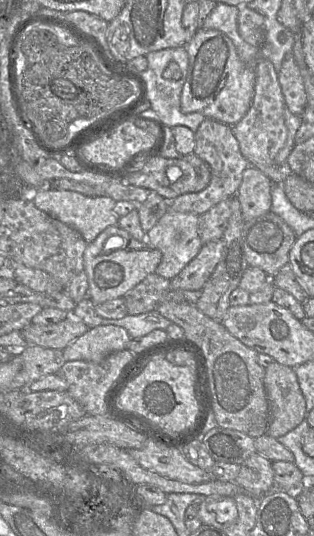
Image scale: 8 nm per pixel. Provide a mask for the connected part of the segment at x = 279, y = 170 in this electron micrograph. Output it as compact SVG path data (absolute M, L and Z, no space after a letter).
M265 58L256 64L256 81L251 105L245 116L232 126L240 151L248 163L264 173L273 184L283 184L291 172L286 165L277 165L275 158L285 146L288 130L285 125L286 104L274 65Z

